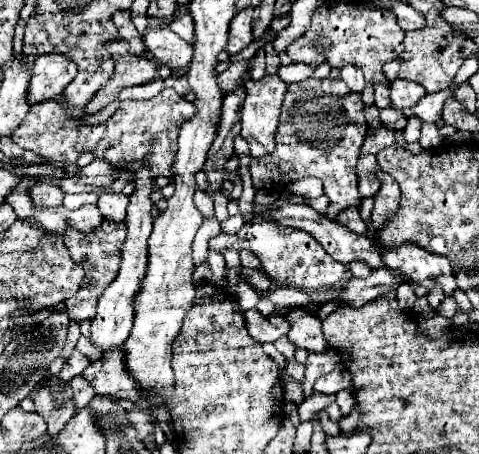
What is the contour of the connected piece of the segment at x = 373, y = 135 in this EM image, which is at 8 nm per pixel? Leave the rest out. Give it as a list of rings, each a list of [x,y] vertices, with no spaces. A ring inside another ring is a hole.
[[[390,128],[370,130],[362,144],[362,156],[378,154],[380,150],[384,150],[386,146],[392,146],[392,144],[394,144],[394,130],[390,130]]]

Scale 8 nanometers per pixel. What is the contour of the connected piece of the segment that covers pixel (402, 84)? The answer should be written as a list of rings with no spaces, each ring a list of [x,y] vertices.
[[[408,80],[390,82],[390,102],[392,102],[392,108],[396,108],[396,110],[416,106],[416,102],[424,94],[426,94],[424,86],[416,84],[416,82],[408,82]]]

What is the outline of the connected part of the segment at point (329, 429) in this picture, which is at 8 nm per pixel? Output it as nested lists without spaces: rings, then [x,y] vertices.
[[[324,410],[318,416],[320,416],[320,426],[324,428],[326,436],[338,436],[340,434],[340,426],[336,422],[332,422]]]

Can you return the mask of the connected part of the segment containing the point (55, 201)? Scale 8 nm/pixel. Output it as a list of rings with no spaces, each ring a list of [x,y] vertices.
[[[36,182],[32,188],[30,188],[30,194],[32,194],[32,200],[36,206],[60,206],[62,204],[62,198],[64,198],[64,192],[54,186],[54,184],[46,184],[46,182]]]

